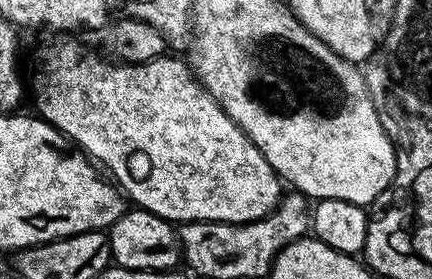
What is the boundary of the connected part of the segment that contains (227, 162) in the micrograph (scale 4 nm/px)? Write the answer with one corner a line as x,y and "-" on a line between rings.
77,45
51,46
45,53
45,74
42,75
41,86
37,89
38,110
36,109
36,112
41,120
49,125
54,125
86,157
96,162
136,208
146,209
155,215
159,215
163,220
174,223
226,221
232,225
242,225
245,221
257,221
260,217
266,217
277,206
277,202
283,196
281,178
277,176
276,171
271,167
271,163
267,163
267,159
259,151
259,147
255,147
255,143
251,143
251,139
229,117
220,100
214,97
209,89
202,84
198,74
196,72
193,74
189,70
187,62
180,61
179,58
172,57
172,55
156,57
154,61
144,61
141,65
109,61
104,61
103,58
96,57
93,53
84,53

